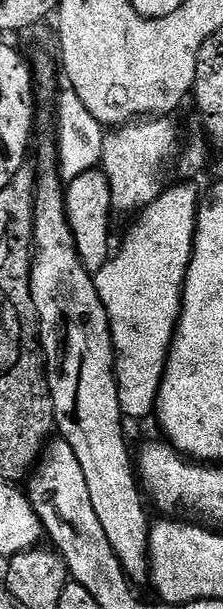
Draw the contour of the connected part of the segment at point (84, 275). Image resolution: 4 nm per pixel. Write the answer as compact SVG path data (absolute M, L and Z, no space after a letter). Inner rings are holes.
M54 141L43 142L39 146L37 161L31 291L39 313L41 350L46 355L47 379L51 385L57 434L69 444L69 448L73 448L73 452L77 452L77 460L85 471L85 482L97 512L97 520L101 520L101 528L105 528L105 536L109 536L109 544L113 544L113 552L128 579L135 584L146 583L151 565L149 551L153 522L147 519L147 510L143 507L145 494L137 477L133 454L127 451L127 438L123 435L125 419L119 403L119 385L115 379L115 345L111 339L111 321L99 295L99 286L91 278L94 278L92 271L85 268L77 252L77 244L67 219L65 183L59 175L59 151Z

